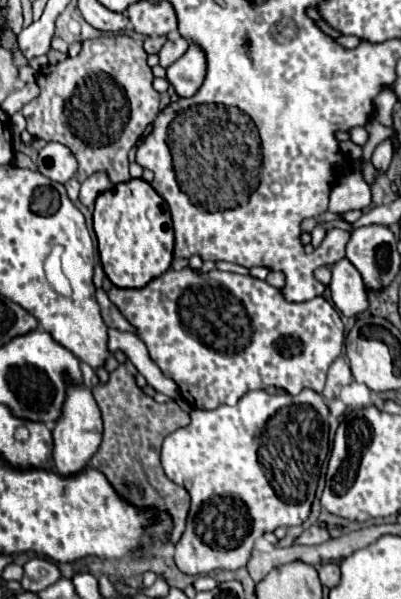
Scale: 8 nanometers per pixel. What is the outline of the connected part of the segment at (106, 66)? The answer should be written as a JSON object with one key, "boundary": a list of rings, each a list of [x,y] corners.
{"boundary":[[[123,33],[87,39],[83,41],[77,57],[67,57],[57,65],[43,67],[37,75],[37,85],[41,95],[21,109],[27,119],[27,131],[37,139],[57,141],[69,147],[79,161],[79,183],[99,171],[107,173],[113,185],[129,181],[129,149],[159,113],[159,93],[153,89],[153,73],[147,65],[147,53],[143,51],[141,43]]]}

